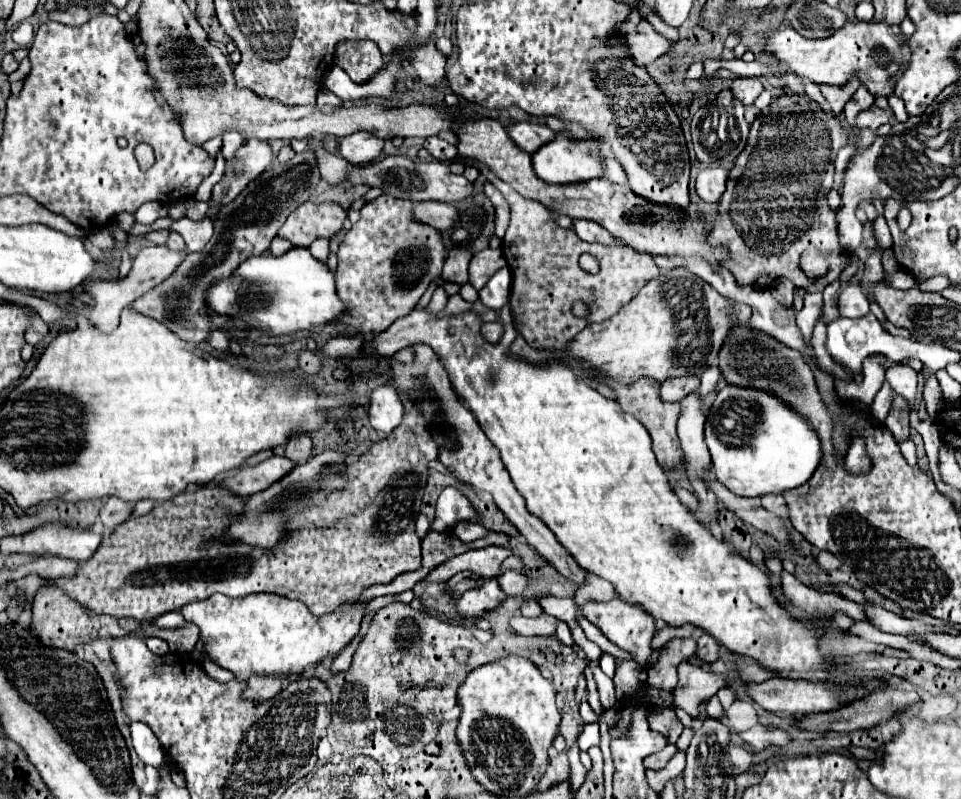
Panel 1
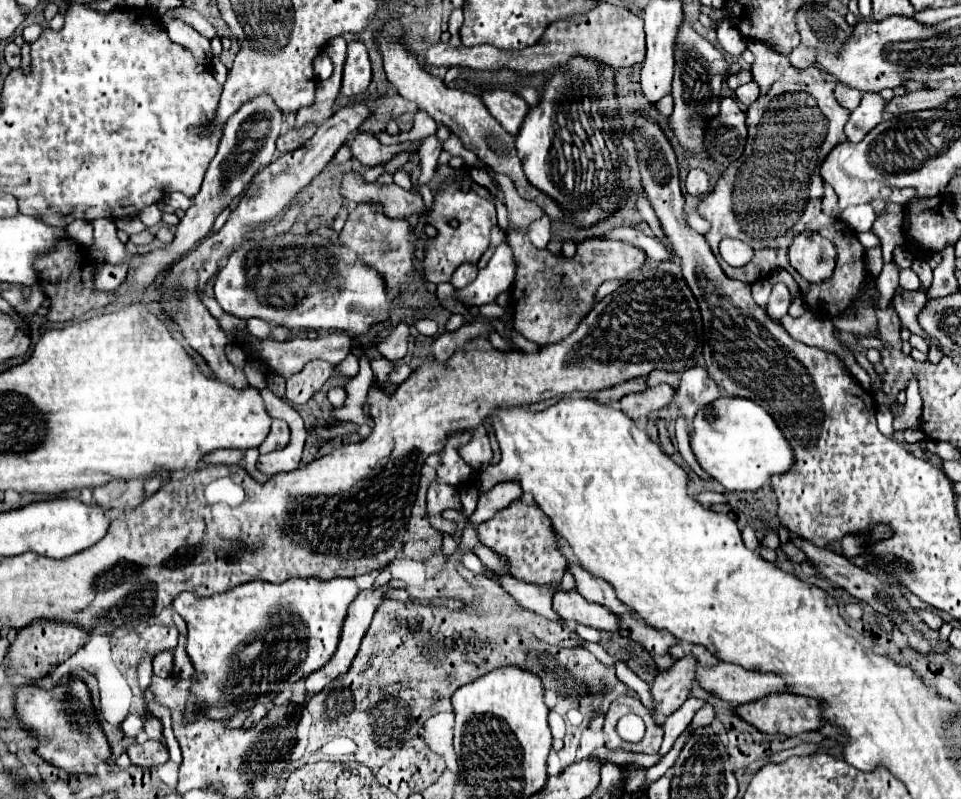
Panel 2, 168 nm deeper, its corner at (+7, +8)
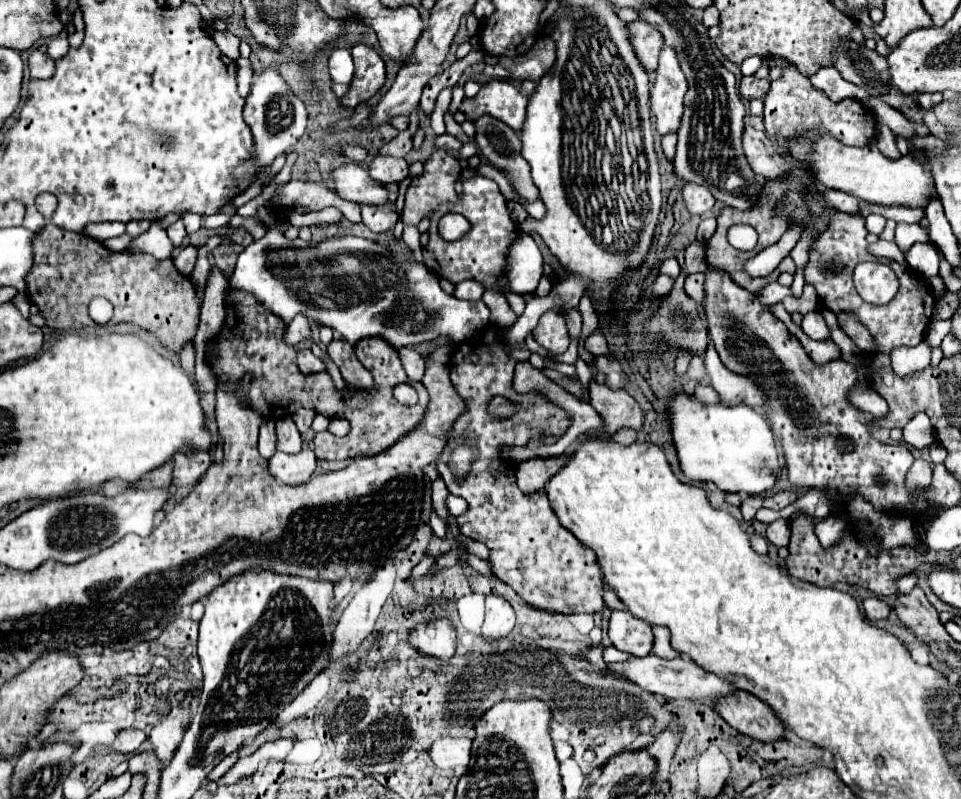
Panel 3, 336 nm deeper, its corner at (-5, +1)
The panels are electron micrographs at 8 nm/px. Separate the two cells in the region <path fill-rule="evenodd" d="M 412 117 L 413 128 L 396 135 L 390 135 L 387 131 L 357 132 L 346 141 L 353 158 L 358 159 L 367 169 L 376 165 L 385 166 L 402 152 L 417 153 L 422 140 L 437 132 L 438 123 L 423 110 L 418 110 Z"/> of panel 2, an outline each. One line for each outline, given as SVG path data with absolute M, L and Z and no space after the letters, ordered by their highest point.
M418 110L412 117L414 119L414 125L410 131L399 132L396 135L390 135L387 131L372 134L382 145L390 146L409 141L424 140L426 137L434 135L437 132L438 123L428 113Z
M360 131L346 141L346 145L350 148L353 158L358 159L367 169L376 165L385 166L402 152L417 153L421 142L422 140L415 140L385 146L372 133Z

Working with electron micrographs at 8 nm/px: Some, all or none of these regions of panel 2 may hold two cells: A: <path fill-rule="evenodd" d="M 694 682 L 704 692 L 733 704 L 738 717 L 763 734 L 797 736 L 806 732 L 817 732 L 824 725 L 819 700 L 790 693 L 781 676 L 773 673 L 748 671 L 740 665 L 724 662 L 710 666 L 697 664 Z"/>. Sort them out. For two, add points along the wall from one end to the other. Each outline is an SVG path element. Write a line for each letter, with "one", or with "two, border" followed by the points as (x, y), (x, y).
A: two, border (788, 691), (771, 692), (765, 696), (760, 696), (757, 699), (734, 706)

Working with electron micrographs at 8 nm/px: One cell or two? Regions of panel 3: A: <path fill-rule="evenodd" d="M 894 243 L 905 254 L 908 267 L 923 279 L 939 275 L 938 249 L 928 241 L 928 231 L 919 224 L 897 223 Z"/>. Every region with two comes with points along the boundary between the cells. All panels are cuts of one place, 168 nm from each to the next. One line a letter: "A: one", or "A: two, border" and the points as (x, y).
A: two, border (928, 241), (916, 242), (904, 253)

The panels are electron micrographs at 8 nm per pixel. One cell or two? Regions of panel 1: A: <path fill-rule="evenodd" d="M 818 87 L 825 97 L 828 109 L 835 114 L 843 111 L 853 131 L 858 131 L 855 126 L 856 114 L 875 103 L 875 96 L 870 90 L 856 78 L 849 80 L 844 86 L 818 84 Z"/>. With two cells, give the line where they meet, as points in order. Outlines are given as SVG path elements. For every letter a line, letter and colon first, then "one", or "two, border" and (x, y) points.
A: two, border (861, 84), (845, 103), (843, 110)

